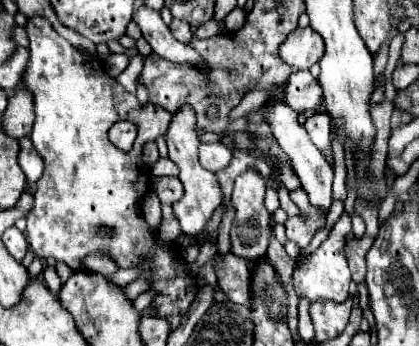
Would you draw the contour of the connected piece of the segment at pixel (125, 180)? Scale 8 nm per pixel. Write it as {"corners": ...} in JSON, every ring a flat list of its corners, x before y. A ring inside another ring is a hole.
{"corners":[[30,18,26,24,26,32,30,38,30,62,24,72,24,84,26,88,34,94,35,120,30,134,30,139,34,148,40,152,44,158,44,174,36,182,38,192,34,196,34,210,26,216,26,238,36,256,50,254,58,262,64,262,66,266,72,268,72,272,84,270,86,274,96,274,94,270,86,268,82,264,82,258,90,254,106,254,116,262,118,268,128,270,128,268,140,268,146,258,150,256,150,280,152,280,152,290,156,292,150,308,154,310,156,318,164,318,170,324,170,330,176,330,186,316,190,304,196,298,198,292,198,282,194,276,186,274,184,260,182,256,168,244,158,250,154,246,158,244,158,232,160,226,152,228,146,218,140,212,142,200,146,192,150,190,150,168,142,162,142,148,148,140,156,140,158,136,164,136,172,114,164,110,162,106,154,106,152,102,140,104,138,98,130,92,124,90,124,86,114,80,114,76,108,74,106,66,102,64,100,58,88,56,62,36,58,36,50,22,46,18],[114,122,132,122,138,128,138,136,134,142,134,148,130,152,122,152,108,140,108,130],[100,230,112,230,112,236,102,236]]}

